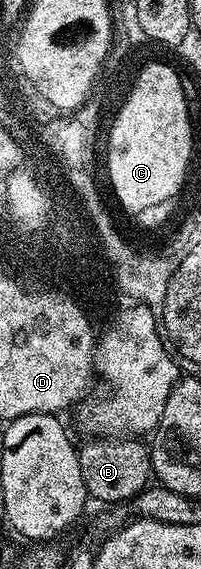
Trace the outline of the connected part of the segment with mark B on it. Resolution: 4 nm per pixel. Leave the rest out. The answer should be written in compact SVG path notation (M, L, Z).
M90 438L86 445L78 448L78 461L80 462L80 474L84 478L89 499L103 500L106 506L118 506L121 500L133 501L134 497L140 495L148 487L152 480L152 469L150 466L150 449L138 438Z

